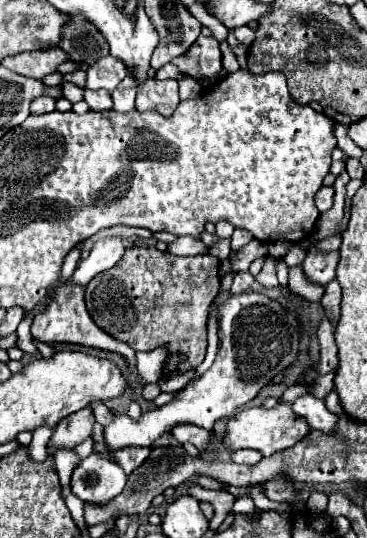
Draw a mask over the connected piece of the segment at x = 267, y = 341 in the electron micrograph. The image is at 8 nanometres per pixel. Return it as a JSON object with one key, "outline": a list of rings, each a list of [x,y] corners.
{"outline":[[[261,293],[231,295],[219,309],[219,351],[215,363],[195,381],[189,381],[173,401],[141,413],[135,421],[127,413],[113,415],[113,421],[103,429],[103,443],[107,451],[117,451],[129,445],[151,447],[155,439],[169,433],[175,425],[197,425],[213,429],[213,423],[223,417],[233,417],[245,403],[253,401],[257,393],[279,373],[283,373],[299,355],[301,319],[279,301]]]}

